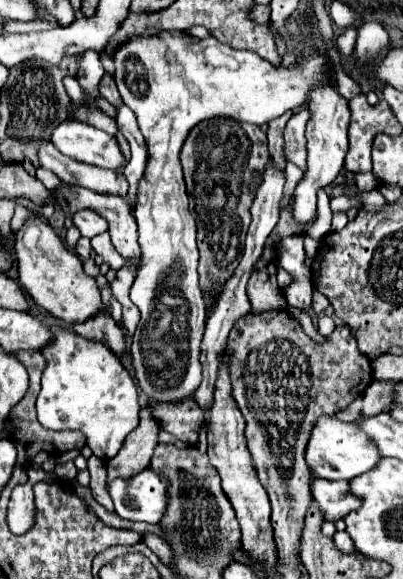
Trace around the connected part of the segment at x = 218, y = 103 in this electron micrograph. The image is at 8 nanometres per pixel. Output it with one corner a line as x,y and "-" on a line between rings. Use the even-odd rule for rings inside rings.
160,32
160,36
150,36
150,38
136,36
136,40
130,40
128,44
124,44
124,48
116,50
114,66
116,66
114,80
120,90
122,102
136,114
138,126
148,146
148,164
144,176
138,182
136,208
134,208
134,216
138,220
138,234
140,234
138,244
142,248
142,262
140,262
140,272
136,276
136,284
130,290
130,298
140,308
142,318
132,336
130,356
142,392
156,402
174,402
174,400
190,398
200,386
202,368
198,358
200,358
200,340
204,334
204,320
206,320
206,308
200,296
198,272
196,272
198,268
196,222
188,212
186,184
178,160
180,148
188,132
200,120
208,120
212,116
228,116
256,126
268,124
272,118
282,116
286,110
294,110
306,104
308,94
316,86
328,84
336,76
338,66
322,50
304,54
300,62
288,68
272,66
266,60
260,60
256,52
230,48
228,44
220,44
216,38
196,40
192,36
186,36
184,32

